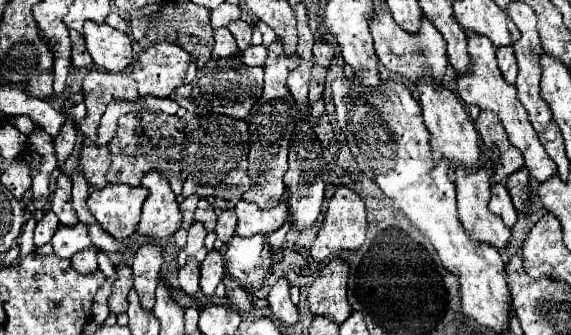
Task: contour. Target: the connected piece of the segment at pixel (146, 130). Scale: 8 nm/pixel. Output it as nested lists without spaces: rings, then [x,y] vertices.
[[[129,113],[119,119],[117,133],[111,147],[111,167],[107,173],[109,183],[129,183],[139,185],[141,177],[149,169],[161,169],[165,173],[165,179],[177,195],[181,193],[183,181],[181,180],[181,153],[183,153],[183,141],[185,141],[185,127],[177,115],[165,115],[165,113]]]

